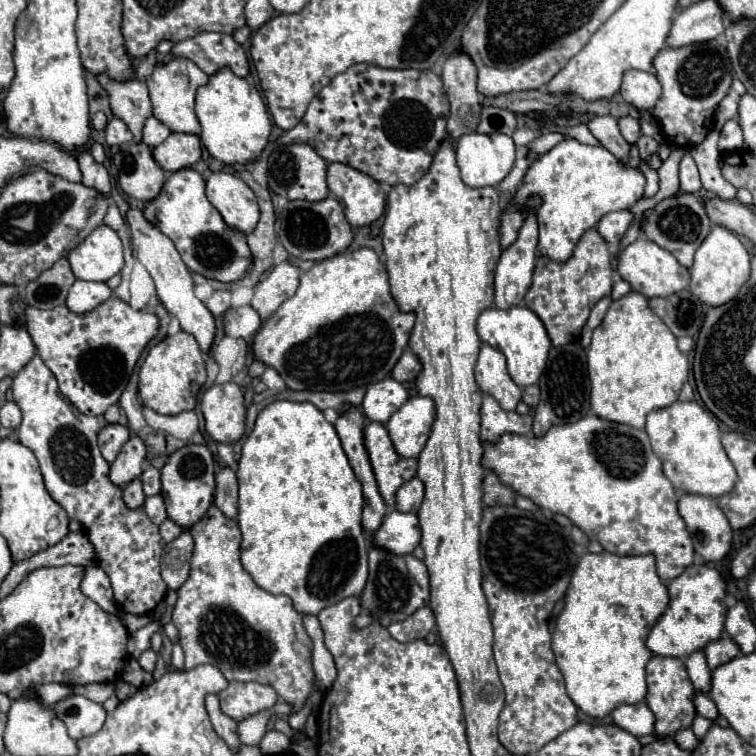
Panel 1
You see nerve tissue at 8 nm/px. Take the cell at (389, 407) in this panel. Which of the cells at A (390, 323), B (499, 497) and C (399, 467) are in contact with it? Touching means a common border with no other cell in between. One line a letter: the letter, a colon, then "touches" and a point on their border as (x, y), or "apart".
A: touches (377, 381)
B: apart
C: touches (378, 421)

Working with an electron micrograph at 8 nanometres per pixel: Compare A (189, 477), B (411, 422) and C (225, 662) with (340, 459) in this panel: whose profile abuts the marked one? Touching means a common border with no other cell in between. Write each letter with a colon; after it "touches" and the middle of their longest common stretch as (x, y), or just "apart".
A: apart
B: apart
C: touches (255, 581)

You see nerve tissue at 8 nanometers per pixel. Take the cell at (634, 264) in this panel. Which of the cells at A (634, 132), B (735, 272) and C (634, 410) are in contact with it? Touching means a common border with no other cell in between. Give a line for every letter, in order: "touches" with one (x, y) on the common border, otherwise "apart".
A: apart
B: touches (690, 278)
C: touches (640, 293)

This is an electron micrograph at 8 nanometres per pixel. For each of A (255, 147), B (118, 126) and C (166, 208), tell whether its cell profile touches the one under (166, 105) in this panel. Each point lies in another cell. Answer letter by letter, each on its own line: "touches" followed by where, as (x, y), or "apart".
A: touches (194, 106)
B: apart
C: apart

